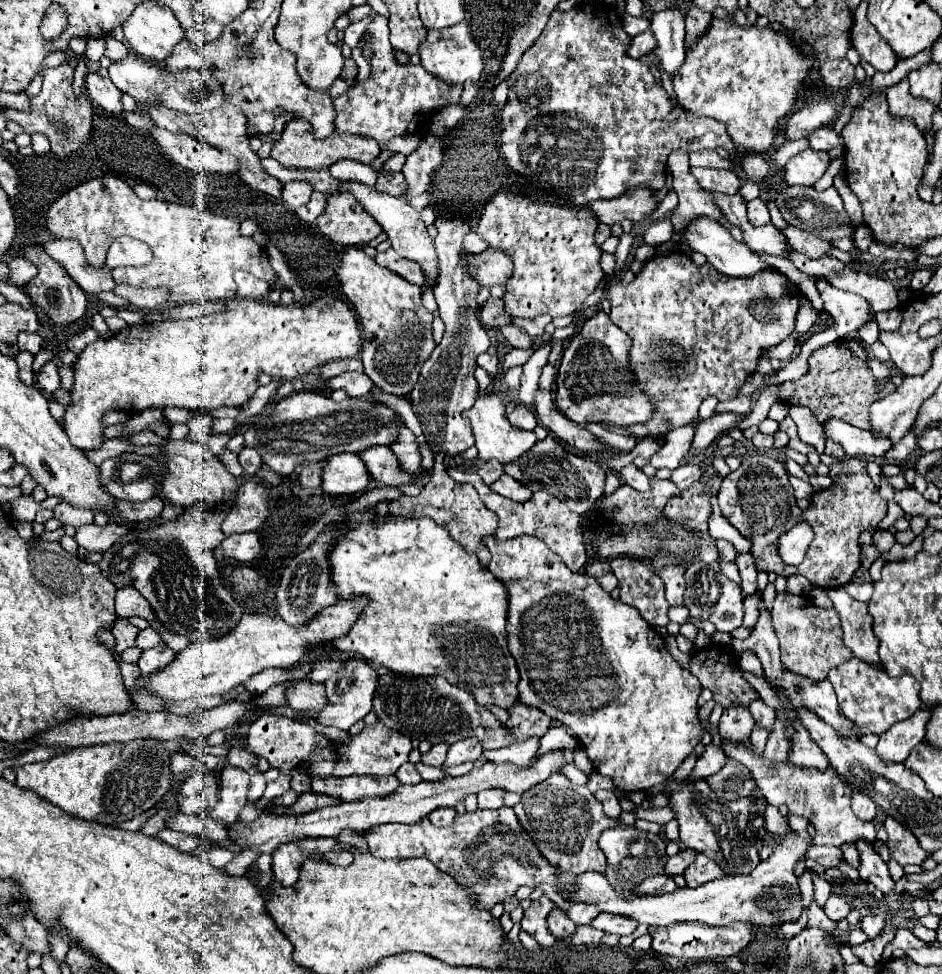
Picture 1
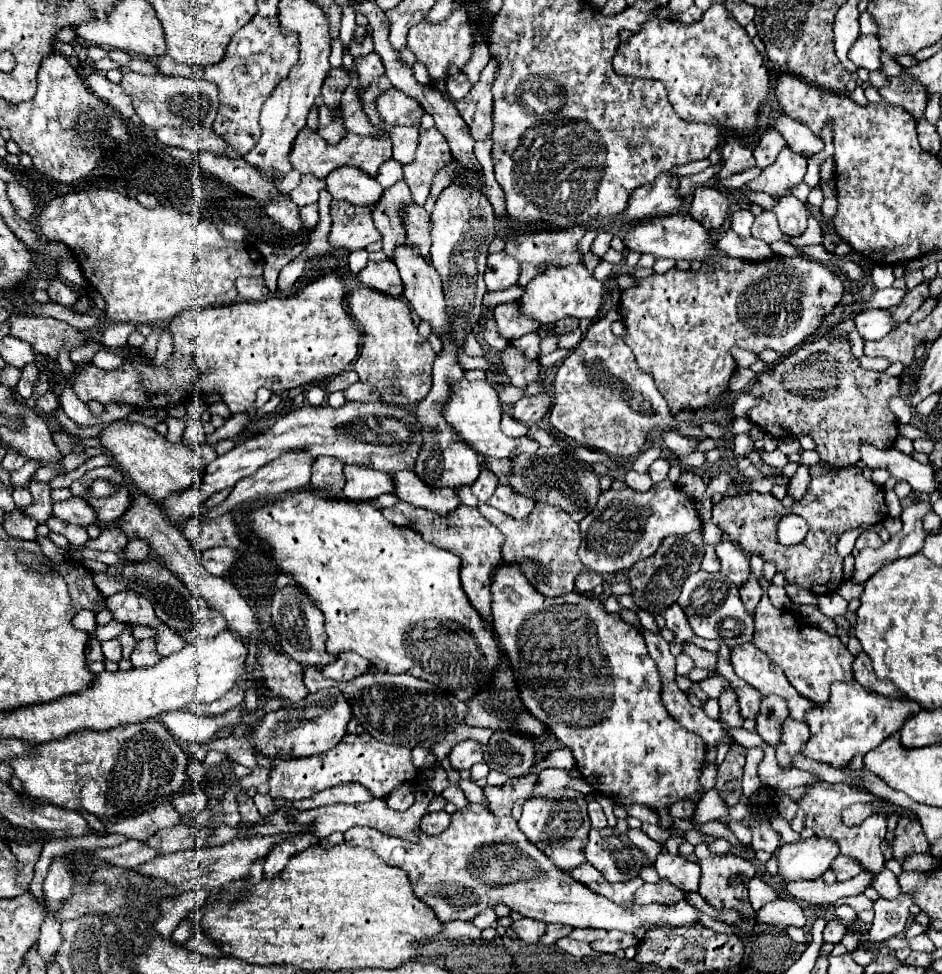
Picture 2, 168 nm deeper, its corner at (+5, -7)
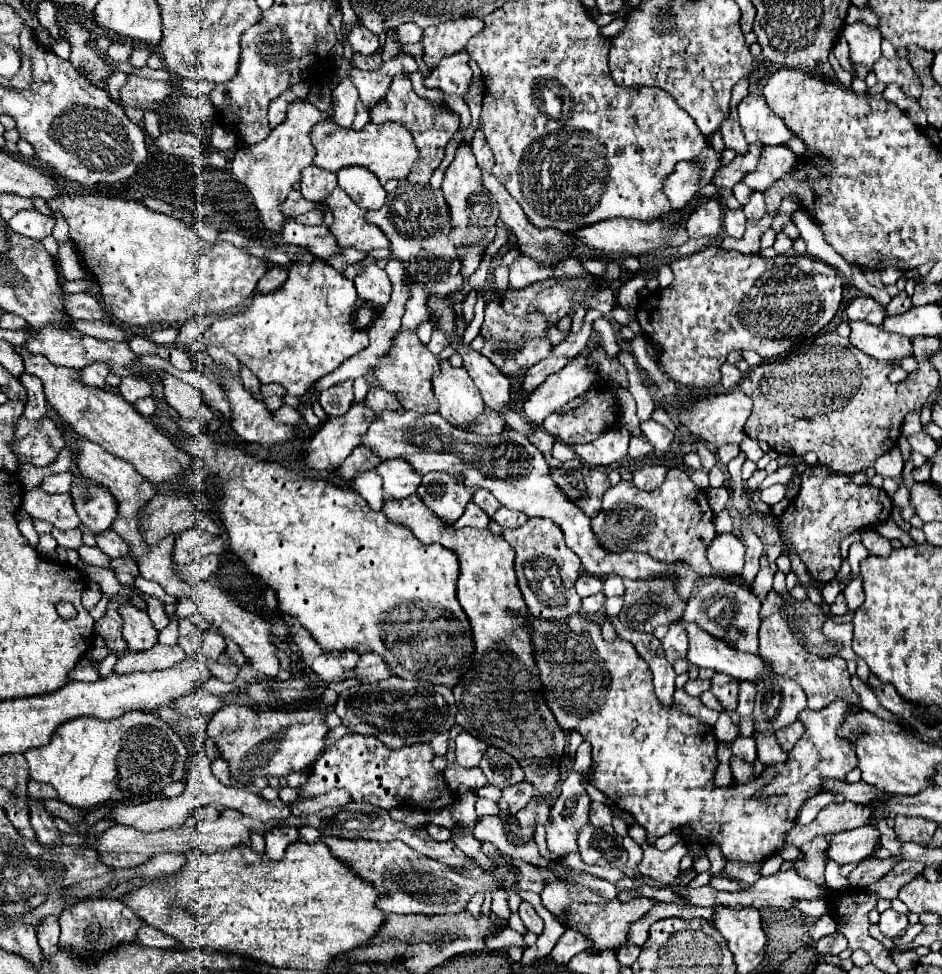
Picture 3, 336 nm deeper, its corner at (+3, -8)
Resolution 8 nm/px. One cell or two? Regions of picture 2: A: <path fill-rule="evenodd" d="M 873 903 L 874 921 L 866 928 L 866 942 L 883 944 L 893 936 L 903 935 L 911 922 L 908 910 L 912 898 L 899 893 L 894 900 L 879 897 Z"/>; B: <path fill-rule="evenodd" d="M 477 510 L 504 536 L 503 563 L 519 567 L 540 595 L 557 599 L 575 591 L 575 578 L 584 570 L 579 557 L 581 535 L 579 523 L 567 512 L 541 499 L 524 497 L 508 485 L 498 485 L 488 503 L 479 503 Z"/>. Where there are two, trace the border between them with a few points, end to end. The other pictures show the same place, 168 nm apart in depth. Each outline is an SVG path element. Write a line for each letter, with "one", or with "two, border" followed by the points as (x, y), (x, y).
A: one
B: two, border (536, 500), (529, 514), (521, 518), (511, 517), (487, 505)

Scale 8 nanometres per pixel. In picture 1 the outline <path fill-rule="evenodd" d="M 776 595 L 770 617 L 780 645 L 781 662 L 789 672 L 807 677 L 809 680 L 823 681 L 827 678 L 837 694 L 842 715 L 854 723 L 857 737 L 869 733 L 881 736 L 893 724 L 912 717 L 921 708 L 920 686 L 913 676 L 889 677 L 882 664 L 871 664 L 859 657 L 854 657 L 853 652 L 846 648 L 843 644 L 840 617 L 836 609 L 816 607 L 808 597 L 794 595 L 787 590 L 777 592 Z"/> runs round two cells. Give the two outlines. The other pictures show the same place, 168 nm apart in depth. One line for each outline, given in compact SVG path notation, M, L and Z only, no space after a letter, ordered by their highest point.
M789 591L777 592L770 612L779 645L781 662L786 670L813 681L823 681L829 671L853 656L843 644L840 617L836 609L816 607L803 595Z
M850 657L833 667L826 677L838 697L839 709L856 727L855 735L869 733L881 736L893 724L912 717L922 706L918 681L910 675L889 677L882 664L871 664L859 657Z

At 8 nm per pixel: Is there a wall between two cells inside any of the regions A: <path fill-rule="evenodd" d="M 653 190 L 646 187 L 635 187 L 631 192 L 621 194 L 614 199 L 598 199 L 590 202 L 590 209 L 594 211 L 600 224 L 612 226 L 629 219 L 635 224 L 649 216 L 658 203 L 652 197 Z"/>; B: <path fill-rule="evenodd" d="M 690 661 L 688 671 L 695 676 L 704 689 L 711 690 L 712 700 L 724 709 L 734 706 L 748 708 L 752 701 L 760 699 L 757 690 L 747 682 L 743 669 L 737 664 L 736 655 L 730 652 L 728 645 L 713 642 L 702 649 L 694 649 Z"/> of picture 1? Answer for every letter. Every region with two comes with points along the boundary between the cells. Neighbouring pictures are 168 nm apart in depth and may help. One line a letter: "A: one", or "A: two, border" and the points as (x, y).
A: one
B: one

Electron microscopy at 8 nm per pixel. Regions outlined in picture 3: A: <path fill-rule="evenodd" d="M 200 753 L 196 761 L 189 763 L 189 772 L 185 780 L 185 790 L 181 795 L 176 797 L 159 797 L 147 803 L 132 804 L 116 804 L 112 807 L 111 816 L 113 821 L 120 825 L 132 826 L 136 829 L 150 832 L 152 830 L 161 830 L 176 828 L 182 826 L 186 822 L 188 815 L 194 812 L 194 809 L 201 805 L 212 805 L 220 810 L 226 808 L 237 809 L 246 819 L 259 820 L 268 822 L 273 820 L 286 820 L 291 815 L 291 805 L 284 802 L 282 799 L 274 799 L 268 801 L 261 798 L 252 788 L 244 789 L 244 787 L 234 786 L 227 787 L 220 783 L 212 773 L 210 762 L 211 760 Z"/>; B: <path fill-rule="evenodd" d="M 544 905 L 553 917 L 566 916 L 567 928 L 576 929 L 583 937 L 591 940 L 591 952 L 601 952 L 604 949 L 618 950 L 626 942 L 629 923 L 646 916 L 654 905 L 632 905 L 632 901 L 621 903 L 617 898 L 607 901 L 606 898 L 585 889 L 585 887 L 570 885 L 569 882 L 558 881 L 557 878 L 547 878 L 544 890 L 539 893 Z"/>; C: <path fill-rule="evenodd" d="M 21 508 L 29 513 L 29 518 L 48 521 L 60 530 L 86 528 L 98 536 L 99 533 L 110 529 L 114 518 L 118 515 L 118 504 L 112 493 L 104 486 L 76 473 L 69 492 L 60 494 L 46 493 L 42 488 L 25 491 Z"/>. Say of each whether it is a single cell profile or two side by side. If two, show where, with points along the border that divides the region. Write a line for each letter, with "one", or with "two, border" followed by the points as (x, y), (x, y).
A: one
B: one
C: two, border (69, 491), (73, 500), (73, 507), (82, 527)

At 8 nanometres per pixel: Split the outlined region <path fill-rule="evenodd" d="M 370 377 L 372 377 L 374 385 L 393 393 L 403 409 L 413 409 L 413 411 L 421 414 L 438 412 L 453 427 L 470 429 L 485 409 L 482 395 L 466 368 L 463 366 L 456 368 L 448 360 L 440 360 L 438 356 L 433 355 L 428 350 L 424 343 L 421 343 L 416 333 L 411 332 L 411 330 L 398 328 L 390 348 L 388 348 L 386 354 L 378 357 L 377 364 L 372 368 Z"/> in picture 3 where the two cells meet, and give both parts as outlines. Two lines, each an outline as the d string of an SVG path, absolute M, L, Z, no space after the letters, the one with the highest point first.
M398 328L386 354L378 357L370 377L374 385L380 386L396 396L403 409L413 409L421 414L436 413L439 408L435 400L431 378L439 372L440 359L433 355L411 330Z
M440 360L439 372L431 378L435 400L439 404L438 413L453 427L470 429L482 415L485 402L465 367L453 367L448 360Z

